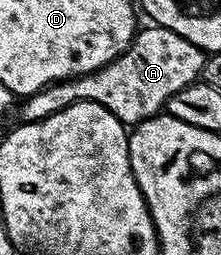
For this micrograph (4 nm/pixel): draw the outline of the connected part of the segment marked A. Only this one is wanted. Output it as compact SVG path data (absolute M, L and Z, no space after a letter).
M147 24L147 27L140 29L136 33L135 38L127 45L127 51L124 54L119 54L115 57L112 62L107 62L105 65L99 69L92 72L92 74L83 74L79 78L68 78L65 82L52 82L50 86L47 86L43 90L38 90L35 94L28 94L18 103L17 114L19 110L20 123L24 122L36 122L37 120L45 120L45 116L53 116L53 112L58 110L64 110L69 108L74 102L100 102L105 109L109 112L113 112L113 116L117 116L117 120L120 124L134 124L137 122L144 122L146 118L153 118L156 114L160 113L166 107L167 101L173 97L177 92L181 92L186 86L190 86L192 82L196 81L203 73L203 64L205 61L204 51L198 50L189 40L185 40L185 36L177 36L177 32L173 32L169 28L164 26L157 26L154 24Z

